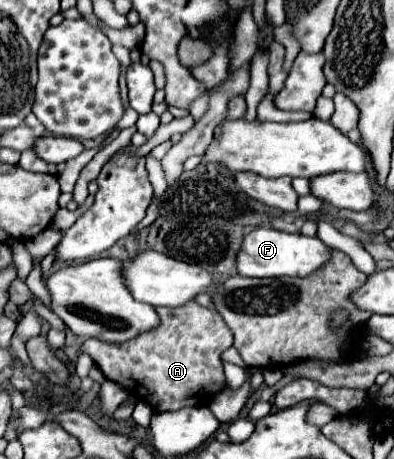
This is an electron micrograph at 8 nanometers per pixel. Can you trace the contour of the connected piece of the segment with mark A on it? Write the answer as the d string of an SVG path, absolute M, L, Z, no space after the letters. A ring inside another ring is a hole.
M187 302L177 308L155 308L159 314L159 326L143 332L127 342L121 344L109 344L97 338L89 338L83 342L81 350L87 352L95 364L101 368L101 372L113 380L125 386L131 394L137 394L143 402L147 402L155 412L167 412L167 410L179 410L183 406L209 406L209 402L225 388L225 376L223 376L223 364L221 364L221 352L227 350L233 344L233 334L227 328L227 324L221 320L221 316L215 310L203 308L195 302Z

